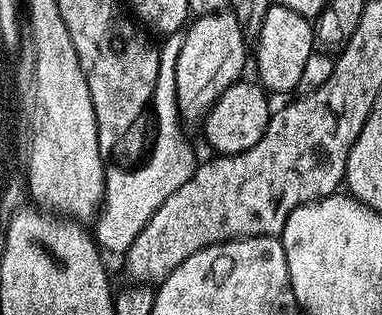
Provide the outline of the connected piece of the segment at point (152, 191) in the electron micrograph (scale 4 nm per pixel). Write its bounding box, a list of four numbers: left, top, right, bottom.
[93,31,197,254]

